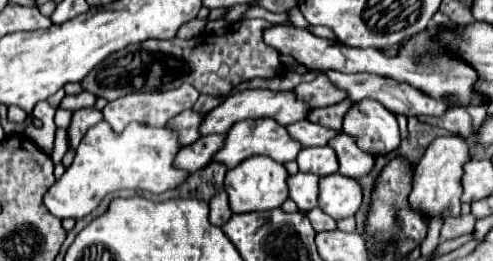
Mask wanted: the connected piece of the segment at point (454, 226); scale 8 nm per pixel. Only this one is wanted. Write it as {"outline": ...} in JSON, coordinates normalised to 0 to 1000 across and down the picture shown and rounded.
{"outline":[[[955,816],[927,835],[903,835],[895,874],[895,923],[921,916],[957,889],[966,851],[966,835]]]}

